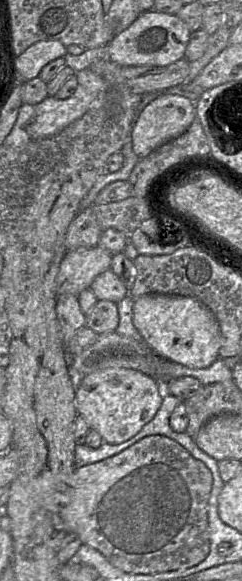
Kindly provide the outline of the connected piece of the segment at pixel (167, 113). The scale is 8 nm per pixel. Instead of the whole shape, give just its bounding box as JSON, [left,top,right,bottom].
[131,94,196,159]

